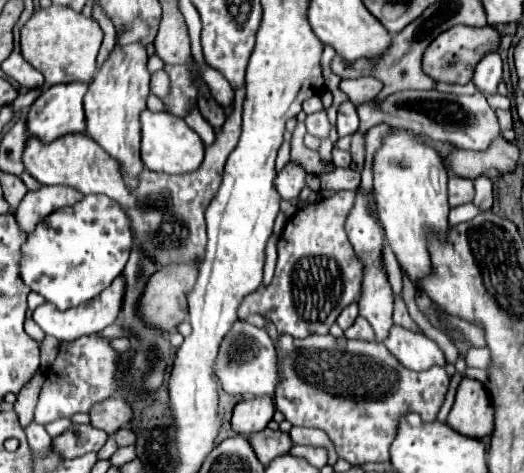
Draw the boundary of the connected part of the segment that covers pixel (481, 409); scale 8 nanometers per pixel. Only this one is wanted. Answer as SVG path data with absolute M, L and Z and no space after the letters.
M467 376L461 380L447 424L459 434L465 434L477 440L493 434L495 410L481 382L471 380Z

